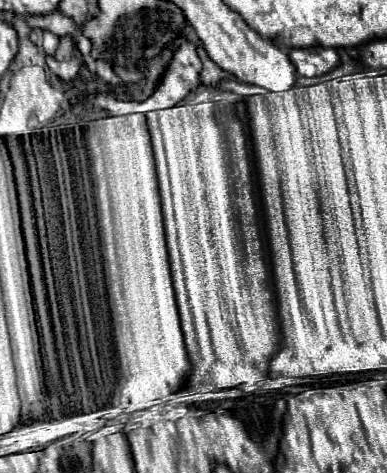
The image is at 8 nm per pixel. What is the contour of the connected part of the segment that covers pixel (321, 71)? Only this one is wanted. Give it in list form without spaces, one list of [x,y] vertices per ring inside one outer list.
[[[308,47],[308,49],[292,49],[290,53],[292,63],[296,65],[298,75],[302,77],[320,77],[330,73],[338,67],[340,57],[336,49],[324,47]]]

